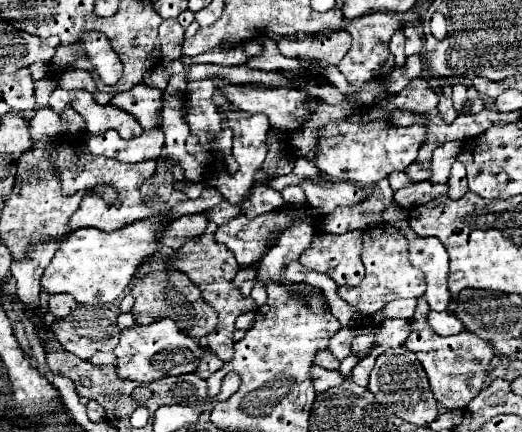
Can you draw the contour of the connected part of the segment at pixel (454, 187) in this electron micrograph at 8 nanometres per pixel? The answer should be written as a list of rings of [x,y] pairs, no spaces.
[[[461,162],[453,164],[447,186],[449,186],[449,194],[447,194],[449,198],[461,198],[467,192],[467,178],[465,178],[465,170],[463,170]]]

